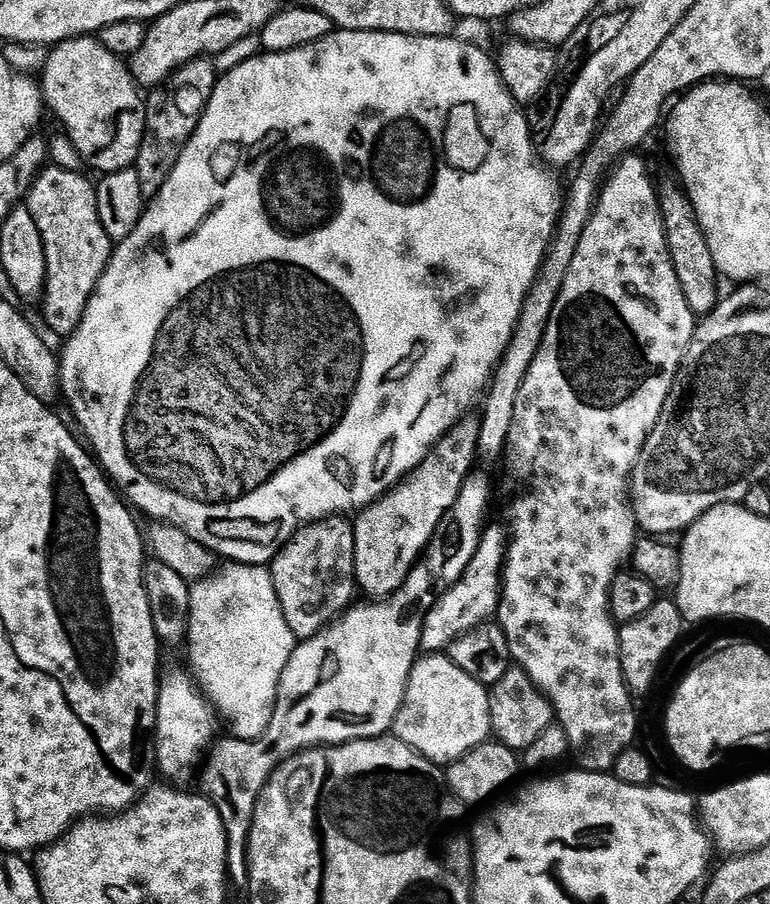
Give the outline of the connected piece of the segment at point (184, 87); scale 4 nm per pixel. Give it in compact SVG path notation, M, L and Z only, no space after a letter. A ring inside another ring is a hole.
M197 58L188 61L177 68L163 85L165 88L160 101L156 105L153 103L148 113L144 142L134 165L138 175L164 174L166 178L170 178L178 158L182 158L182 150L186 150L194 130L198 130L198 122L218 83L218 72L215 72L215 66L208 60L211 59Z

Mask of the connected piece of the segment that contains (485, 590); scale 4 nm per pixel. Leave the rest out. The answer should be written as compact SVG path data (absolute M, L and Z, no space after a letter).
M485 535L480 541L470 566L465 570L464 577L458 582L447 585L435 597L432 609L423 613L424 627L428 629L428 636L422 634L420 647L423 648L428 644L423 650L425 653L436 653L436 644L440 644L440 640L455 641L468 632L473 632L480 625L489 623L497 615L508 546L509 541L505 537L503 540L500 536Z

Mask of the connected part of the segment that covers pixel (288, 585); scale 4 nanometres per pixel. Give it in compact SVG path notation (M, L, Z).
M328 518L323 522L305 523L272 561L270 571L274 590L278 594L282 614L286 614L286 622L297 641L317 636L357 599L355 553L353 521Z

